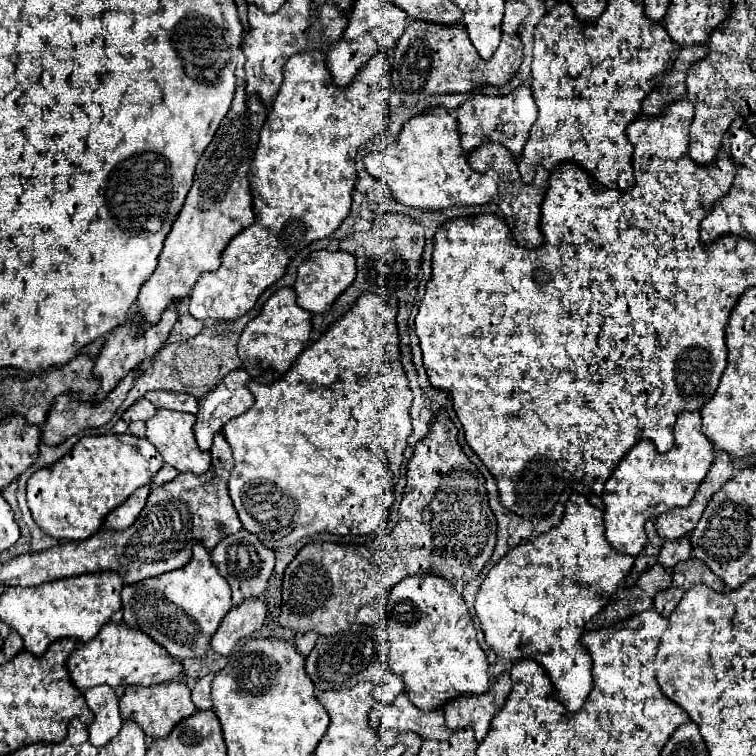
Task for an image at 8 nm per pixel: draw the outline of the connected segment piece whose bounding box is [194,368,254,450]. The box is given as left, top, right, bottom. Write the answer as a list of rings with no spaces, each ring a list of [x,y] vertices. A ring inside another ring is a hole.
[[[236,368],[222,380],[220,386],[200,398],[200,410],[194,424],[200,450],[210,450],[214,434],[220,432],[230,418],[244,414],[254,404],[254,396],[248,390],[250,380],[252,376],[244,368]]]

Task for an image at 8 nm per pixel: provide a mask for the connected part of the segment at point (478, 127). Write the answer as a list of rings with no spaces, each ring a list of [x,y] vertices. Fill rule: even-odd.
[[[522,84],[522,86],[518,86],[516,90],[512,90],[510,94],[504,94],[504,96],[472,94],[462,106],[456,108],[462,148],[466,152],[470,152],[470,150],[486,144],[486,142],[500,142],[514,156],[520,156],[522,148],[524,148],[524,142],[528,140],[530,126],[534,124],[536,116],[538,116],[536,100],[534,100],[528,84]]]

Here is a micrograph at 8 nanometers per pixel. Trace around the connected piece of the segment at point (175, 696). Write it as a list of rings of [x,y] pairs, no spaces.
[[[182,678],[180,682],[168,682],[158,686],[126,686],[124,696],[120,698],[120,712],[124,720],[130,718],[138,722],[146,736],[164,738],[178,720],[192,716],[198,711],[191,700],[191,692],[186,678]]]

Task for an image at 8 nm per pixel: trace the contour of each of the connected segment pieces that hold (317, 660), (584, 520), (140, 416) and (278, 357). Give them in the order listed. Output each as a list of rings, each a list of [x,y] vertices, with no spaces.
[[[384,622],[366,626],[354,624],[336,636],[320,636],[316,646],[306,658],[306,672],[316,684],[316,690],[342,690],[352,688],[356,680],[370,680],[376,686],[378,702],[392,702],[400,692],[404,692],[404,682],[400,676],[390,672],[388,666],[388,640]]]
[[[574,492],[564,508],[566,510],[558,526],[532,540],[526,540],[524,544],[518,544],[512,548],[512,552],[508,552],[508,556],[504,556],[504,560],[500,560],[500,564],[488,572],[476,594],[474,610],[484,630],[486,644],[500,658],[540,660],[556,688],[556,698],[570,712],[576,712],[582,708],[588,692],[592,692],[592,658],[582,644],[584,624],[608,604],[618,584],[628,576],[634,558],[610,546],[604,536],[604,512],[592,506],[584,494]]]
[[[136,400],[136,404],[132,404],[132,408],[128,408],[122,416],[124,422],[134,422],[134,420],[150,420],[156,414],[156,406],[150,400]]]
[[[280,288],[278,292],[274,292],[264,304],[260,316],[252,318],[240,336],[238,356],[244,368],[249,371],[255,371],[256,368],[261,371],[271,369],[276,370],[278,374],[284,374],[308,342],[310,318],[312,314],[298,306],[296,292],[292,288]]]

